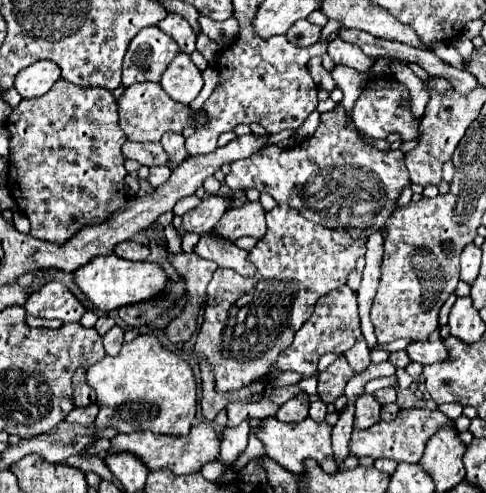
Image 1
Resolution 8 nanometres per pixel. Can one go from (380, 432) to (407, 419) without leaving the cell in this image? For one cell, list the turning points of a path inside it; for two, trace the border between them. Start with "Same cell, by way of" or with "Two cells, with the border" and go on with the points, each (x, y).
Same cell, by way of (394, 427)

